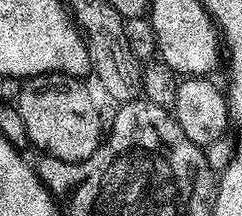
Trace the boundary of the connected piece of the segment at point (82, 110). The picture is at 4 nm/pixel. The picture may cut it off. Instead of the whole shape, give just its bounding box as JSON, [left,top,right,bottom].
[17,72,105,162]

